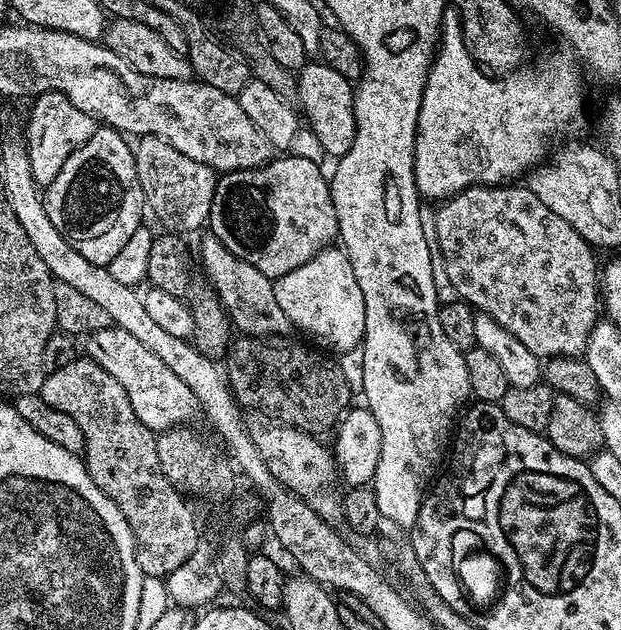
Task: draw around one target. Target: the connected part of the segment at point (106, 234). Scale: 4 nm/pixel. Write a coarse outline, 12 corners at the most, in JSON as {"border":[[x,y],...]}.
{"border":[[113,127],[62,165],[43,200],[107,267],[146,211],[133,144]]}

